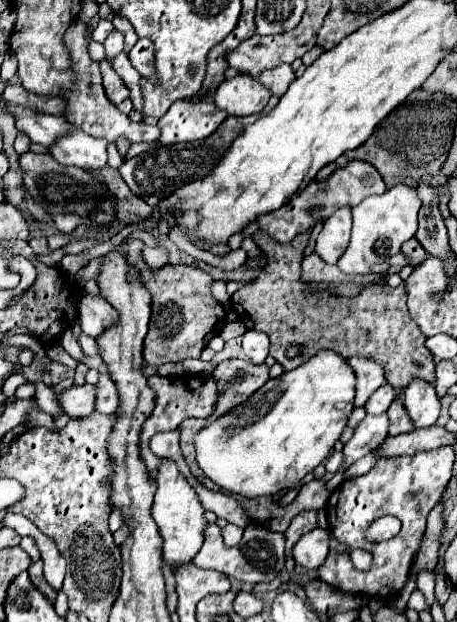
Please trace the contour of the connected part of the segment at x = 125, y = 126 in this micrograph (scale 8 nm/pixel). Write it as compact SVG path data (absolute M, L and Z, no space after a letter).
M76 19L76 21L68 27L68 31L64 33L64 45L66 45L68 51L70 51L72 69L74 69L74 75L76 75L74 85L72 85L72 91L64 95L64 101L66 101L66 107L68 107L66 119L68 119L74 127L78 127L78 129L82 129L82 125L76 125L76 123L84 123L84 129L82 129L82 131L86 131L86 133L92 135L92 137L102 137L102 139L106 139L106 141L116 141L116 139L122 137L122 135L124 135L130 143L142 143L142 141L144 141L144 143L152 143L152 141L156 141L156 139L160 137L160 129L158 129L156 125L146 125L146 123L142 123L142 121L140 121L140 123L132 123L132 121L128 119L128 115L120 113L120 111L116 109L116 105L112 105L112 103L108 101L108 97L106 97L106 93L104 93L104 89L102 89L100 65L98 65L96 61L92 61L90 55L88 55L84 31L86 31L86 25L84 25L80 19Z

